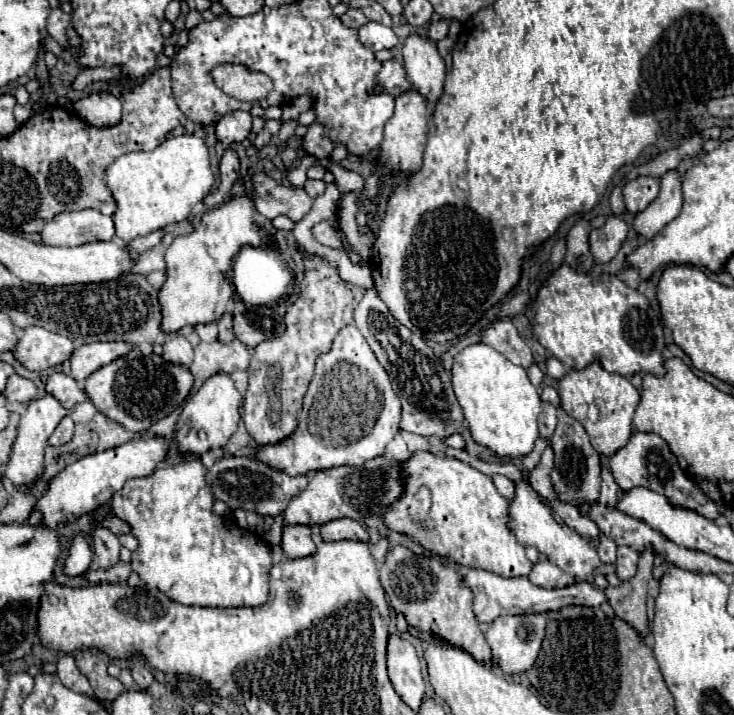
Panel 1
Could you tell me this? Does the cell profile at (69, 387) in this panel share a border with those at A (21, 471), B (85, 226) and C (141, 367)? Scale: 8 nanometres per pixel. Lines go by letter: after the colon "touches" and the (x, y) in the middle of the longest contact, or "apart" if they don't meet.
A: touches (59, 400)
B: apart
C: touches (85, 391)

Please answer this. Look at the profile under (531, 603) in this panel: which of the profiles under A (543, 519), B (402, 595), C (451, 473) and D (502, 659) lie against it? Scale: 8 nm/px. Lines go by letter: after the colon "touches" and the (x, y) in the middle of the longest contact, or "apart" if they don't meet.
A: touches (581, 581)
B: touches (472, 599)
C: touches (494, 573)
D: touches (518, 614)

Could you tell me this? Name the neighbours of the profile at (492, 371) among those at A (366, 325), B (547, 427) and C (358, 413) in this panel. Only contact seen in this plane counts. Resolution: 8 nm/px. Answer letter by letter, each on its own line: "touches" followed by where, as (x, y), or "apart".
A: touches (457, 398)
B: touches (538, 419)
C: apart

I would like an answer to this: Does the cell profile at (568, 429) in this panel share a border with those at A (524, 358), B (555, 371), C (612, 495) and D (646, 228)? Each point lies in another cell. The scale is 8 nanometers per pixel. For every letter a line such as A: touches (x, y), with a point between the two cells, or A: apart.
A: apart
B: apart
C: touches (600, 481)
D: apart

